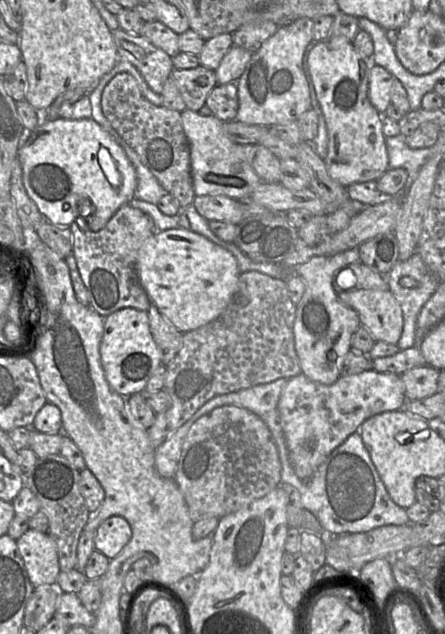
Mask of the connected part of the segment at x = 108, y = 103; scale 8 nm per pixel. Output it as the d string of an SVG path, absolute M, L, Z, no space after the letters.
M118 73L108 82L101 95L101 109L117 133L115 139L138 154L159 184L178 200L181 211L193 203L196 195L191 176L190 146L183 130L181 112L150 103L128 73Z

